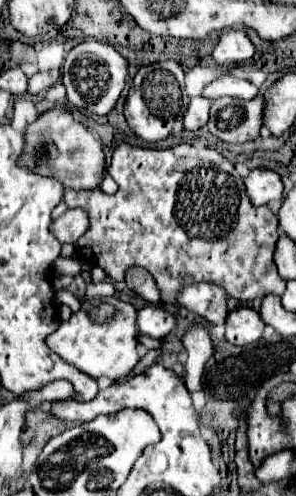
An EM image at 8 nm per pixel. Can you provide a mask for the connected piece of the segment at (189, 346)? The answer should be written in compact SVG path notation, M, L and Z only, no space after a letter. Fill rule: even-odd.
M202 325L190 327L190 331L184 335L184 347L188 353L186 359L186 387L188 391L202 391L202 375L204 365L212 355L212 341Z

